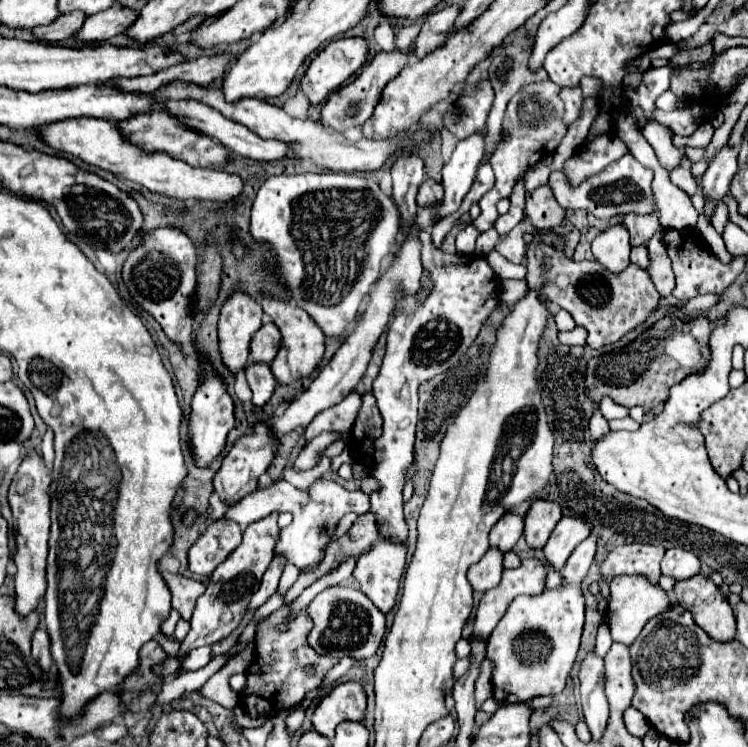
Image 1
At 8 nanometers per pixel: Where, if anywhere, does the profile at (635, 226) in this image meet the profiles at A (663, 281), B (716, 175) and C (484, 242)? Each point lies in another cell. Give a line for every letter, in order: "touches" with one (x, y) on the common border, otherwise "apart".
A: touches (651, 238)
B: apart
C: apart

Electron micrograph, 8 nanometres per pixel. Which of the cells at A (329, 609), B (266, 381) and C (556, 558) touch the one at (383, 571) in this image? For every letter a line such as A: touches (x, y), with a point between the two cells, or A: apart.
A: touches (370, 599)
B: apart
C: apart

